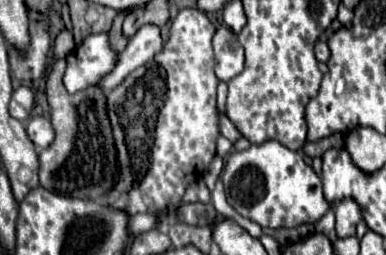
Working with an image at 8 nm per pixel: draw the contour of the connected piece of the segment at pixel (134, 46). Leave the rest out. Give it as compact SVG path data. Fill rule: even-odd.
M145 25L141 27L127 43L125 51L117 53L117 63L113 67L113 71L109 75L105 75L97 87L111 91L113 87L117 87L131 71L135 71L137 67L141 67L143 63L147 63L149 59L153 59L155 53L161 51L161 47L157 47L157 43L161 45L161 35L159 29L155 25Z

